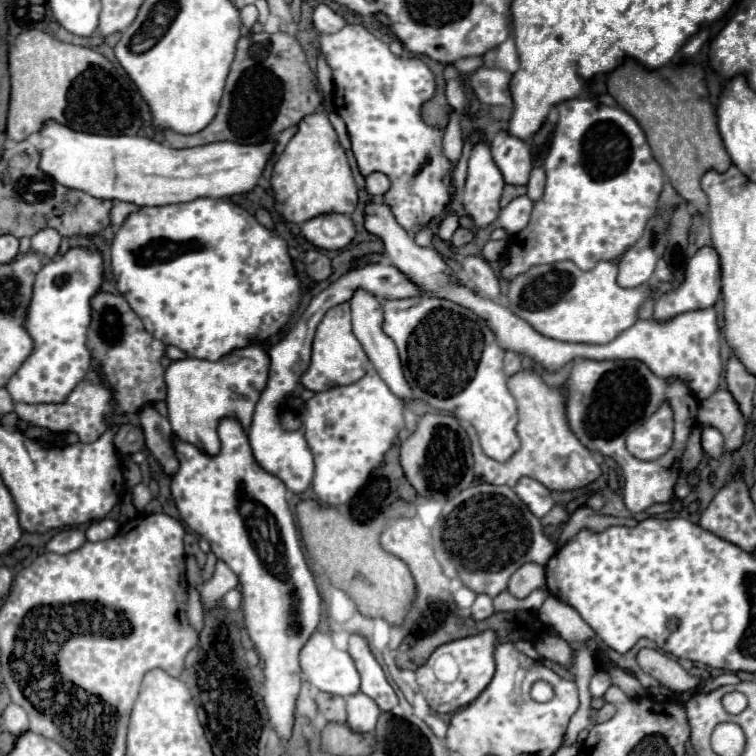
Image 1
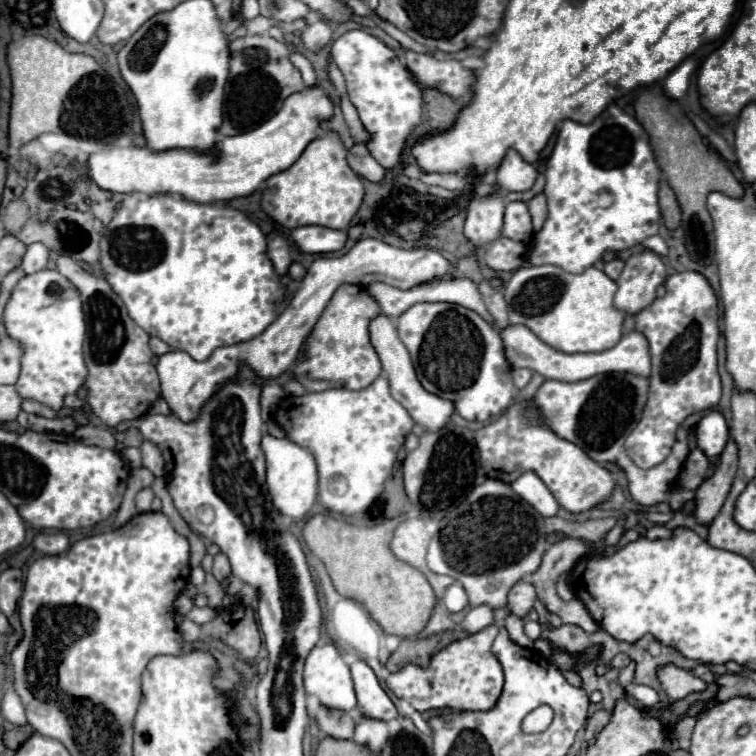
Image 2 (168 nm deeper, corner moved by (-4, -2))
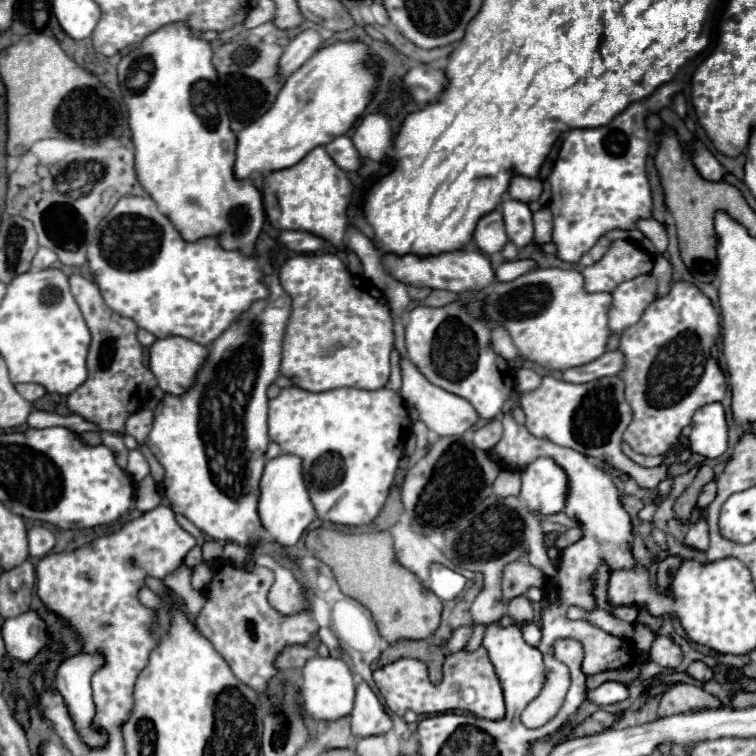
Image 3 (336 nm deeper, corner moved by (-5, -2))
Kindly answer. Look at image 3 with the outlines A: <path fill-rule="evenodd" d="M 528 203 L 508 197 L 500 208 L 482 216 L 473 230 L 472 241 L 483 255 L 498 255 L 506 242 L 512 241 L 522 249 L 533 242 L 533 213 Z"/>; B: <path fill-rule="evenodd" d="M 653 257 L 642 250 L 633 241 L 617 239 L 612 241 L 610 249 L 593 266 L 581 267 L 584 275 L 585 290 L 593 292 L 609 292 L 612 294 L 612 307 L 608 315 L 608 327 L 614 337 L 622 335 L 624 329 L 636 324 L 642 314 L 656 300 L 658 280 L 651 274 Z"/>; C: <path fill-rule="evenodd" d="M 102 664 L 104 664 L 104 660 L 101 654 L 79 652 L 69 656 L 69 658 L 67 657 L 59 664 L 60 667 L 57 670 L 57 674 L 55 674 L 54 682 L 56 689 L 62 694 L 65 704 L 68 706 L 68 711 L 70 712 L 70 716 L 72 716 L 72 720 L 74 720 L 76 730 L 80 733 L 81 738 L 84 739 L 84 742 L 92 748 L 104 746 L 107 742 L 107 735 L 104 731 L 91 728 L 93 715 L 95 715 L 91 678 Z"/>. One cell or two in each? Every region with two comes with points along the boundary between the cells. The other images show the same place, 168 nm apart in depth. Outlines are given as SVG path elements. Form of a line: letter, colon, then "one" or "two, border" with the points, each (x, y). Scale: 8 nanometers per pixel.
A: two, border (500, 208), (505, 233), (509, 240)
B: two, border (650, 273), (641, 273), (625, 279), (611, 293)
C: one

